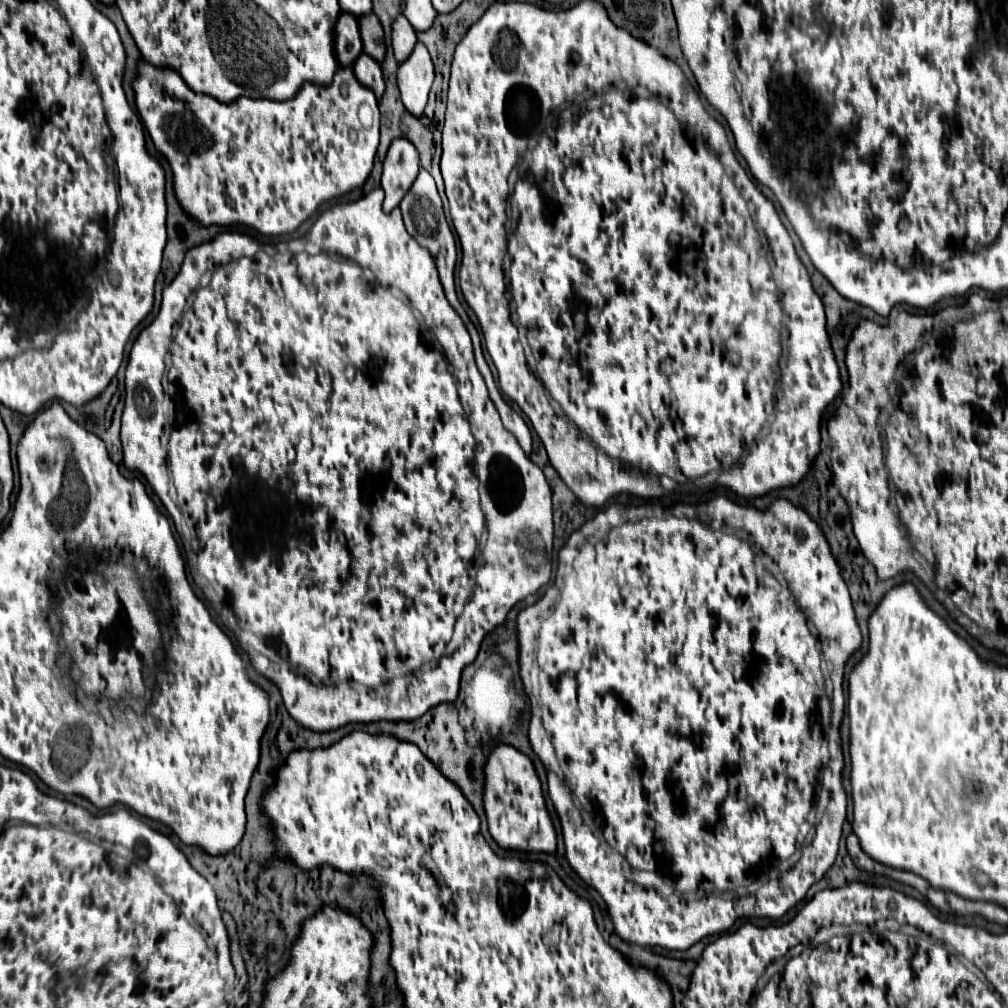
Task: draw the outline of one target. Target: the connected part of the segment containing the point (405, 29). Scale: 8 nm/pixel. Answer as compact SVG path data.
M398 15L392 25L392 47L394 47L394 57L398 63L404 63L410 57L416 41L418 37L414 27L408 23L404 15Z

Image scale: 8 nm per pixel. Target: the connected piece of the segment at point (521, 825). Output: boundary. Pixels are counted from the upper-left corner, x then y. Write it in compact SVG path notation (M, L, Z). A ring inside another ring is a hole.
M498 745L488 757L484 809L488 815L490 833L500 847L556 853L556 829L546 809L542 783L538 779L534 763L528 755L512 745Z

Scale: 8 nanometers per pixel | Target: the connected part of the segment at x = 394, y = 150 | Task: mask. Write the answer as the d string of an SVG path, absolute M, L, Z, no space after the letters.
M394 139L388 155L384 159L384 173L382 173L382 189L386 191L384 199L384 213L390 213L394 207L400 205L408 189L412 187L414 179L420 171L420 159L416 147L406 139Z

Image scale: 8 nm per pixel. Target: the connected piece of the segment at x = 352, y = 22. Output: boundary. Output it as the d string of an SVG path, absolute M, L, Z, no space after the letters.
M340 13L334 31L334 41L338 47L338 61L342 67L352 67L362 55L362 37L358 29L358 19L350 13Z

